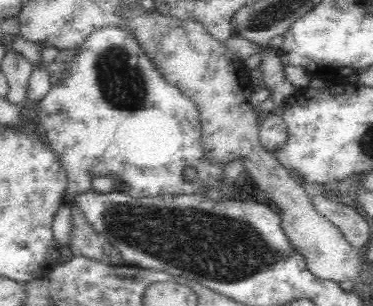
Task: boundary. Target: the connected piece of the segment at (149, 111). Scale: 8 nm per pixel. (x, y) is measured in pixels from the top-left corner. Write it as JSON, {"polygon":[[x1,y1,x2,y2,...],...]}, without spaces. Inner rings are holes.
{"polygon":[[105,26,93,30,85,42,73,50,61,50,53,64,47,66,51,76,51,90,35,104,35,134,57,154,69,182,65,202,75,202,75,196,93,190,93,176,113,178,115,192,125,192,133,198,161,198,173,194,203,194,207,198,233,198,233,188,223,184,223,170,227,164,205,162,201,144,201,110,173,84,167,84,155,70,153,60,141,48,133,32,119,26],[195,168,197,174,187,182,183,170]]}

